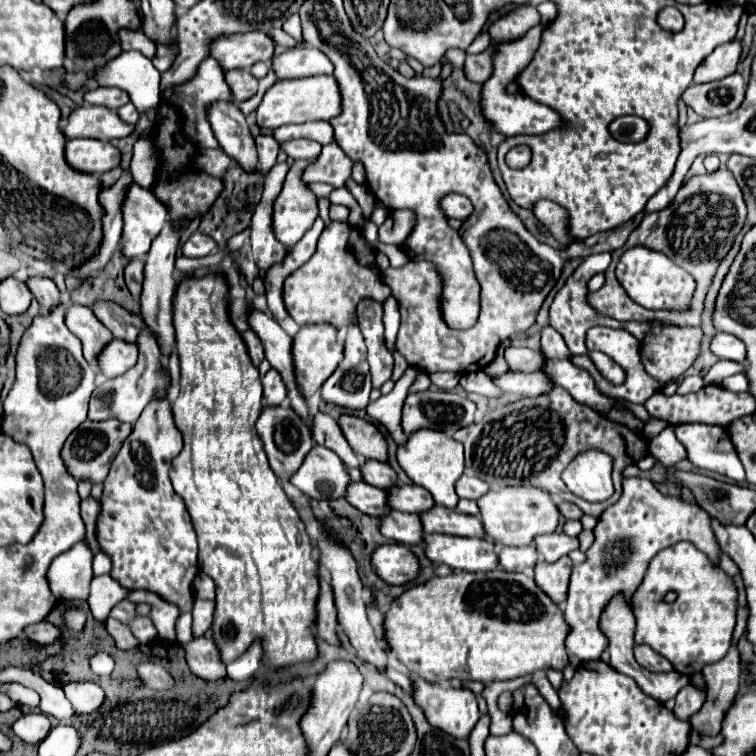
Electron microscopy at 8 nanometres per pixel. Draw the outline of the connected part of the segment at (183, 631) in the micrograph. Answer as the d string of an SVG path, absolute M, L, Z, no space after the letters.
M181 614L177 618L175 632L177 632L177 640L181 644L187 644L189 640L193 640L193 636L191 636L191 614Z

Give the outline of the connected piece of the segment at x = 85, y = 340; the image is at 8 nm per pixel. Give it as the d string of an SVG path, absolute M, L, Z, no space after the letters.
M71 306L65 316L67 328L81 340L83 356L97 368L97 356L113 340L113 334L93 316L87 306Z

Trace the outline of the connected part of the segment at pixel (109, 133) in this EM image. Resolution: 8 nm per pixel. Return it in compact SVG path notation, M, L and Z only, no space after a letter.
M79 106L71 112L63 134L67 138L97 138L97 140L115 140L135 134L135 124L127 124L119 118L115 110L107 106Z

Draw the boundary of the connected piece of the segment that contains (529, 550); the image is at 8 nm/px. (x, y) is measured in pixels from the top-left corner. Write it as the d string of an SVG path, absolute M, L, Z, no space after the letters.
M523 546L523 548L501 548L499 550L499 566L505 572L523 572L529 574L537 562L537 550L533 546Z

